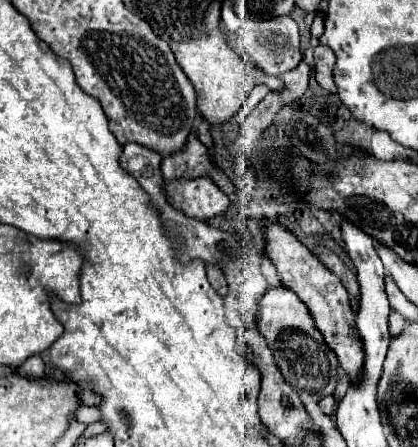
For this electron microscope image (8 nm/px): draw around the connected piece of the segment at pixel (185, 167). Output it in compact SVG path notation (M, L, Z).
M193 133L187 139L187 145L185 145L185 149L181 153L169 155L169 157L163 159L161 171L163 171L163 177L167 181L209 177L209 179L213 179L217 183L217 187L221 191L225 191L225 193L233 191L233 185L229 183L229 179L217 167L213 167L213 163L209 161L207 147L203 143L199 143L199 139Z

